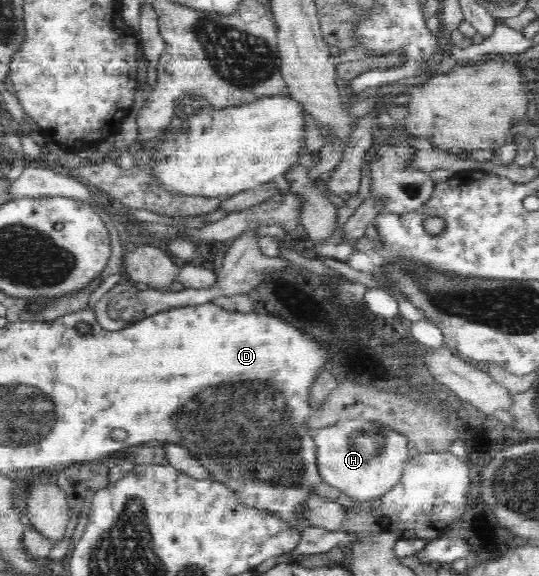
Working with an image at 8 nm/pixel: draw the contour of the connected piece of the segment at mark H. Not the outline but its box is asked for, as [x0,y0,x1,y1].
[312,418,410,501]

